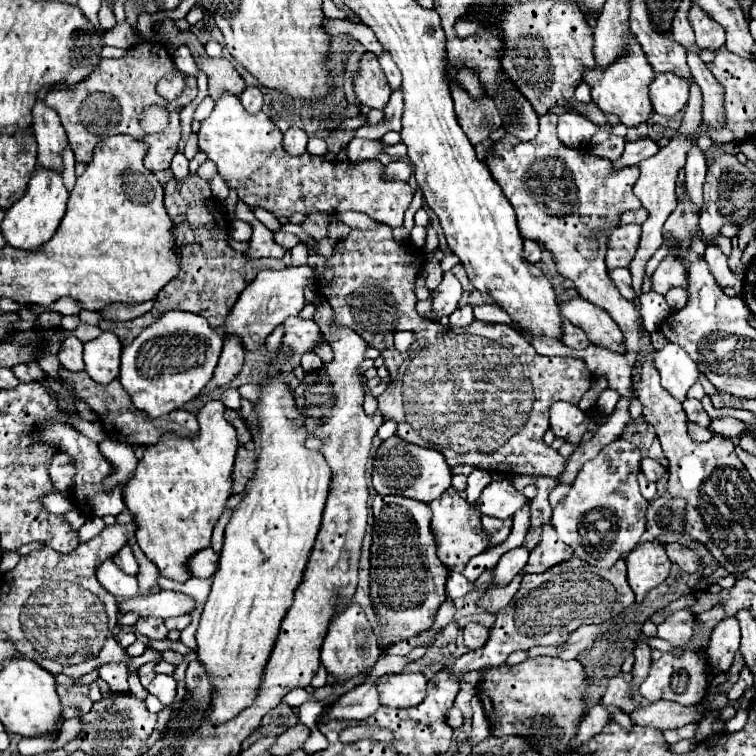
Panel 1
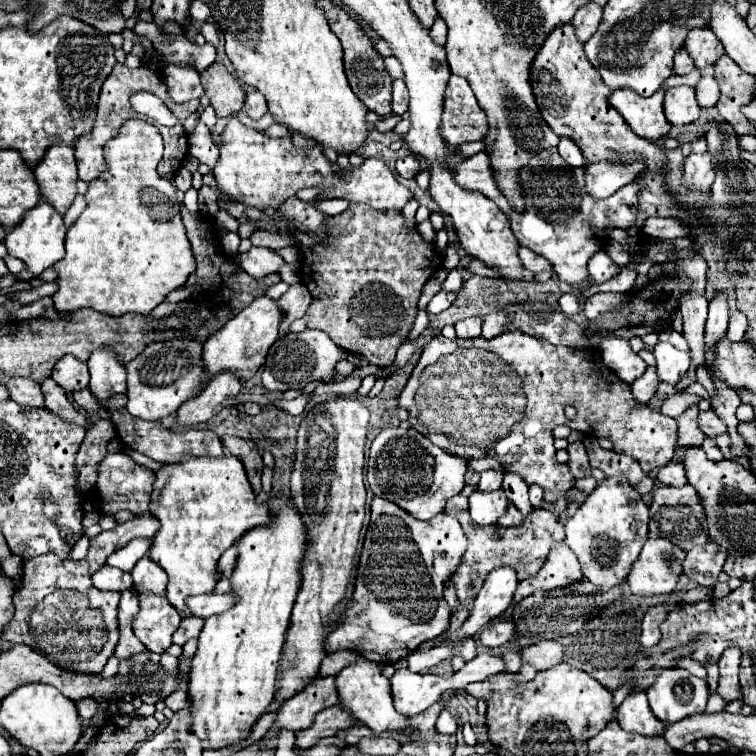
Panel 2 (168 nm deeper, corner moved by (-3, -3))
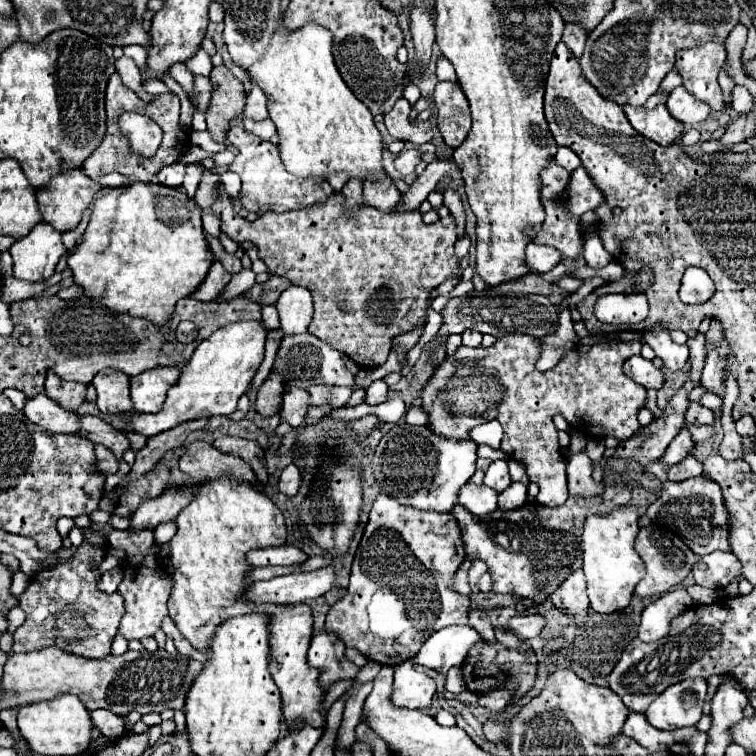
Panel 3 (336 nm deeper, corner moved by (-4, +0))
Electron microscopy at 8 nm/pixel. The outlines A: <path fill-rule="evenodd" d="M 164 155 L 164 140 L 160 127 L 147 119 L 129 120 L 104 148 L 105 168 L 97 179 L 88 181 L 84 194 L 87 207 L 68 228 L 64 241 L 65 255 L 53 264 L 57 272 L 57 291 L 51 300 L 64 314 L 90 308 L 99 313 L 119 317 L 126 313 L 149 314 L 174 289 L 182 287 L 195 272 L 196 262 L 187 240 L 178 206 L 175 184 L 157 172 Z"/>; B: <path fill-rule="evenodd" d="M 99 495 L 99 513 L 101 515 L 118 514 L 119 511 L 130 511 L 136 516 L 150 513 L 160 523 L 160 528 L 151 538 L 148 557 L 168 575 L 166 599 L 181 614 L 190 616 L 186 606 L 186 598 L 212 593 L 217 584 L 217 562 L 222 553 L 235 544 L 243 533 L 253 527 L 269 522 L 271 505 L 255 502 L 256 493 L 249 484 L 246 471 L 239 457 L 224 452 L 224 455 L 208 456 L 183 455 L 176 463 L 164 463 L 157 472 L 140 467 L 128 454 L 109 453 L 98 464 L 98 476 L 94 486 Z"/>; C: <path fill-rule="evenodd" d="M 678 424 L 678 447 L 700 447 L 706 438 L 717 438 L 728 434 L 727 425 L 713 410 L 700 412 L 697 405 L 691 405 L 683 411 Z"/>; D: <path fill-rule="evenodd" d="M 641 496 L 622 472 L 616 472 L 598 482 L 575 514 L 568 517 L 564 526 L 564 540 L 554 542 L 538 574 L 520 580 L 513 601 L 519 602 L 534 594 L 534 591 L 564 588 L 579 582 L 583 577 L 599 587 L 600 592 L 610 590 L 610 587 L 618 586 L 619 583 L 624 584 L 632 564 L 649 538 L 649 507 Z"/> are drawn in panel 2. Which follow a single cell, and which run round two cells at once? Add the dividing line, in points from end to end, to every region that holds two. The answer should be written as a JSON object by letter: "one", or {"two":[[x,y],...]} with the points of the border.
{"A":"one","B":{"two":[[155,472],[147,507],[148,511]]},"C":{"two":[[700,412],[698,415],[698,427],[706,437]]},"D":{"two":[[564,540],[563,542],[575,555],[584,576]]}}

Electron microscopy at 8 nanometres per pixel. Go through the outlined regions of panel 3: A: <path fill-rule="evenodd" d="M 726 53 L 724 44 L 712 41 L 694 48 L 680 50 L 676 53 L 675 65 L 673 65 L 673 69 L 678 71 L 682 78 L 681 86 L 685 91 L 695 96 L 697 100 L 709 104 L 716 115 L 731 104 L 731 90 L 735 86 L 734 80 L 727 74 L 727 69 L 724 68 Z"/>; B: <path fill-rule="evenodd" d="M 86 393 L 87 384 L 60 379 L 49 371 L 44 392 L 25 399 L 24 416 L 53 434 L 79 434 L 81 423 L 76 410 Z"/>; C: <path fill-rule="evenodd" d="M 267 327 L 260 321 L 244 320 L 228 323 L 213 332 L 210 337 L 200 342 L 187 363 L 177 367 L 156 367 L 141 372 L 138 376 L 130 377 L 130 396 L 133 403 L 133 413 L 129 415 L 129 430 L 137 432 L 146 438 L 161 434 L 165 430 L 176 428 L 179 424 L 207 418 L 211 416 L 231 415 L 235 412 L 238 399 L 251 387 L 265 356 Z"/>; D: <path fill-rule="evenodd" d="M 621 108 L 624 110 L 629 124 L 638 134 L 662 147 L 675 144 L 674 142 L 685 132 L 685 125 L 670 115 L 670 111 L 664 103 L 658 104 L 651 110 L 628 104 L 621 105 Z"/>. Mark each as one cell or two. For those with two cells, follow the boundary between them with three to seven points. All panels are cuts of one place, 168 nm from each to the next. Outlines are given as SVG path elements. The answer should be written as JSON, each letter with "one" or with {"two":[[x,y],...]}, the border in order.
{"A":{"two":[[723,67],[718,72],[717,81],[724,101],[727,104]]},"B":{"two":[[43,392],[55,403],[75,413]]},"C":{"two":[[182,366],[179,378],[166,392],[165,400],[158,411],[146,413],[133,411]]},"D":"one"}

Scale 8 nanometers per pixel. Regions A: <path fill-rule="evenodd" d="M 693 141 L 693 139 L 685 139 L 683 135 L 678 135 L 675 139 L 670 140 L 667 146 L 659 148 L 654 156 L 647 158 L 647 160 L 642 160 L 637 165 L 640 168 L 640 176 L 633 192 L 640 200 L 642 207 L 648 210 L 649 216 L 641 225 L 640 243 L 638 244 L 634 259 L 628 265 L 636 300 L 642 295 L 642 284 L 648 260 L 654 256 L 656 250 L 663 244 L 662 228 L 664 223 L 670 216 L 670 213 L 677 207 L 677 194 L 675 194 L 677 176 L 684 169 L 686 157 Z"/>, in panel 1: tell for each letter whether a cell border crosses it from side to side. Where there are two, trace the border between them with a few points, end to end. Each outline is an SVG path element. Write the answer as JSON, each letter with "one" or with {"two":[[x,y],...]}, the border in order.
{"A":"one"}

